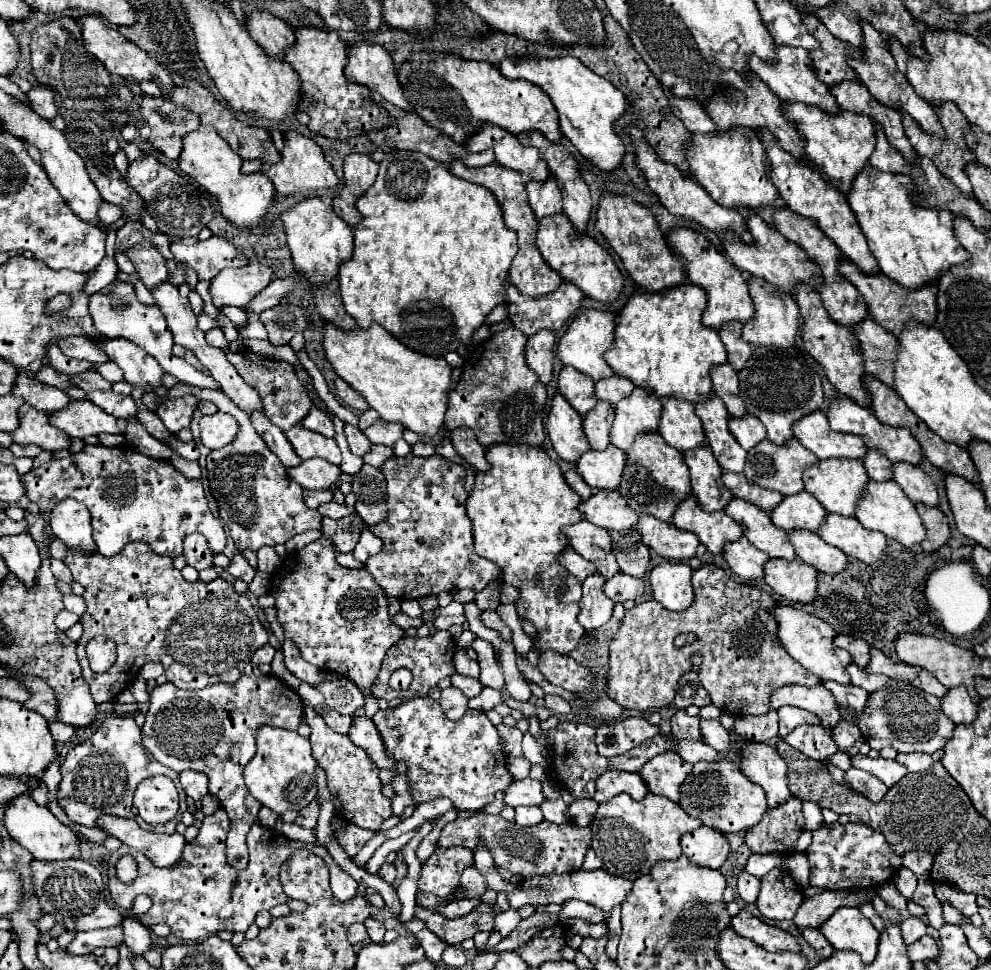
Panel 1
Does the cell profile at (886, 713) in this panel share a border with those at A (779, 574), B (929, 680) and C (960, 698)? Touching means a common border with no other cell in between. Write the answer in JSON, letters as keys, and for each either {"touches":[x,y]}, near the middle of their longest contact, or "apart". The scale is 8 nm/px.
{"A":"apart","B":{"touches":[926,691]},"C":{"touches":[945,714]}}

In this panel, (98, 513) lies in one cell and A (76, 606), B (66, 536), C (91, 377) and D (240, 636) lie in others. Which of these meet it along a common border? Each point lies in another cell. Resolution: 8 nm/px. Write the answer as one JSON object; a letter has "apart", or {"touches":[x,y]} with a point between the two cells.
{"A":"apart","B":{"touches":[89,513]},"C":"apart","D":{"touches":[136,541]}}

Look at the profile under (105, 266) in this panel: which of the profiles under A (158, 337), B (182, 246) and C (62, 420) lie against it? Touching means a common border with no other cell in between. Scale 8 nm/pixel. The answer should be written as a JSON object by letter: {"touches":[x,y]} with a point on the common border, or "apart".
{"A":{"touches":[102,287]},"B":"apart","C":"apart"}

